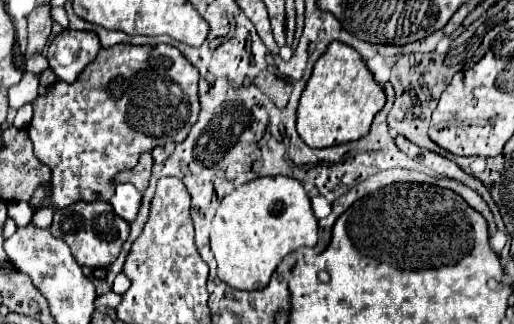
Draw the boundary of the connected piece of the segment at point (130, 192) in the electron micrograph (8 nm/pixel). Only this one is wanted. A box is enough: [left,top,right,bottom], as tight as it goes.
[110,184,142,222]

